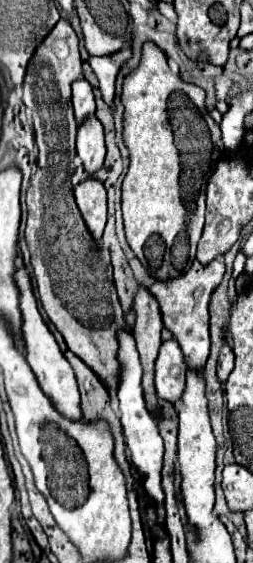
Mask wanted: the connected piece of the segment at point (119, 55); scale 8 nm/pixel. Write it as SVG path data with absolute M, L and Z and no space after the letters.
M123 47L117 53L105 55L105 57L89 57L89 65L93 73L99 79L99 89L103 93L103 101L113 107L113 97L115 97L115 77L119 67L131 57L131 49Z

